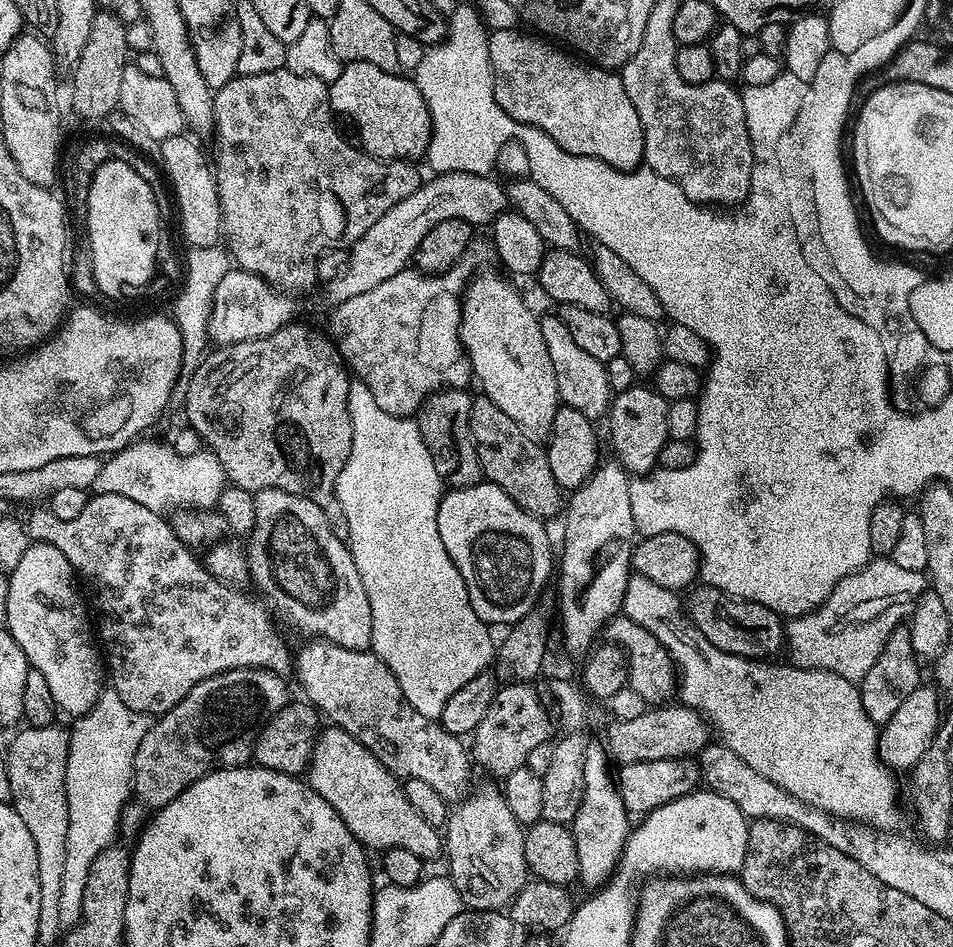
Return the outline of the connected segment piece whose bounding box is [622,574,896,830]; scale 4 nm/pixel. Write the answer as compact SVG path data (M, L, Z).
M632 574L628 577L628 589L624 595L622 612L623 615L630 617L634 622L638 622L638 626L646 626L646 630L650 630L650 634L654 634L654 638L658 638L658 642L671 654L672 662L676 665L678 673L679 703L686 708L694 709L705 717L715 731L717 728L724 735L721 736L723 743L727 744L730 750L734 750L734 754L738 754L738 758L742 758L742 762L746 762L746 766L758 770L758 774L762 774L762 778L782 786L782 790L786 790L786 794L794 794L794 798L798 798L823 812L829 812L834 818L847 818L852 822L871 824L877 830L891 829L891 824L896 820L896 780L892 777L895 775L893 769L880 759L878 726L868 717L862 706L859 687L853 681L821 668L797 668L788 662L785 662L785 664L776 664L780 662L764 663L758 660L745 660L743 656L726 654L722 650L718 650L718 646L714 646L710 642L710 638L706 638L706 634L702 634L702 630L698 630L698 626L694 626L694 622L682 607L681 600L679 602L678 599L680 598L677 593L672 592L669 588L663 588L658 586L656 582L650 582L650 578L645 576Z

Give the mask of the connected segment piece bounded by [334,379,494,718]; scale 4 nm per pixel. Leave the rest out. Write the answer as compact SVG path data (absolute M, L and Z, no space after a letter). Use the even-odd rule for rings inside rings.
M353 379L348 385L348 409L350 410L350 426L352 427L352 445L350 446L350 458L346 458L346 466L342 466L342 474L336 476L336 490L334 500L340 503L340 512L344 515L344 524L348 527L346 543L352 552L354 566L358 566L358 574L362 578L362 586L366 590L366 598L370 598L370 618L372 619L372 646L378 659L390 668L394 678L402 688L402 692L410 705L418 710L419 714L438 718L450 702L450 694L462 690L470 678L474 678L479 672L485 671L494 660L494 640L489 625L485 624L478 614L474 614L474 606L470 606L470 594L466 590L466 582L462 582L462 574L458 574L458 566L446 554L446 546L442 546L442 538L438 534L438 506L440 498L446 491L446 485L440 479L438 470L434 470L434 458L426 446L426 442L420 437L420 426L415 419L406 416L386 414L378 402L374 402L374 394L366 390L366 386L360 380Z

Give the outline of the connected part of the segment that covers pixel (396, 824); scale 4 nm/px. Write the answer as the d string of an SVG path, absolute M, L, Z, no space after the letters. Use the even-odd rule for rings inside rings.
M328 726L317 735L312 756L308 759L306 783L338 810L350 834L354 834L365 849L401 848L410 850L410 854L418 854L418 858L425 862L431 862L439 852L441 855L441 833L432 828L430 822L425 822L414 806L410 806L403 783L346 730Z

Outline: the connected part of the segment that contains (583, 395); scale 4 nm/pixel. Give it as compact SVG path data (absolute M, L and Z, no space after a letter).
M541 315L540 325L542 326L542 338L546 342L546 350L550 350L550 363L554 365L554 378L558 382L561 405L565 408L579 410L593 422L599 421L599 416L601 419L607 413L608 405L614 395L606 382L604 361L590 358L586 350L580 349L575 344L574 338L570 338L570 330L566 330L559 315Z

